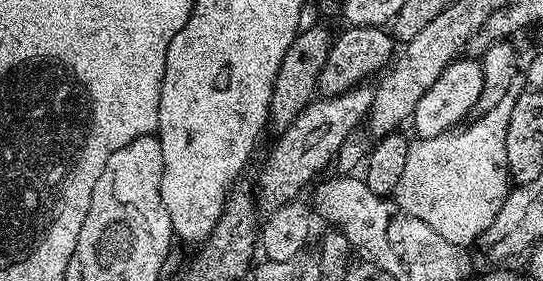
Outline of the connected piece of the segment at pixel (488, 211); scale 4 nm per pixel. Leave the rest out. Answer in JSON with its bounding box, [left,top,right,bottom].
[393,93,516,246]

